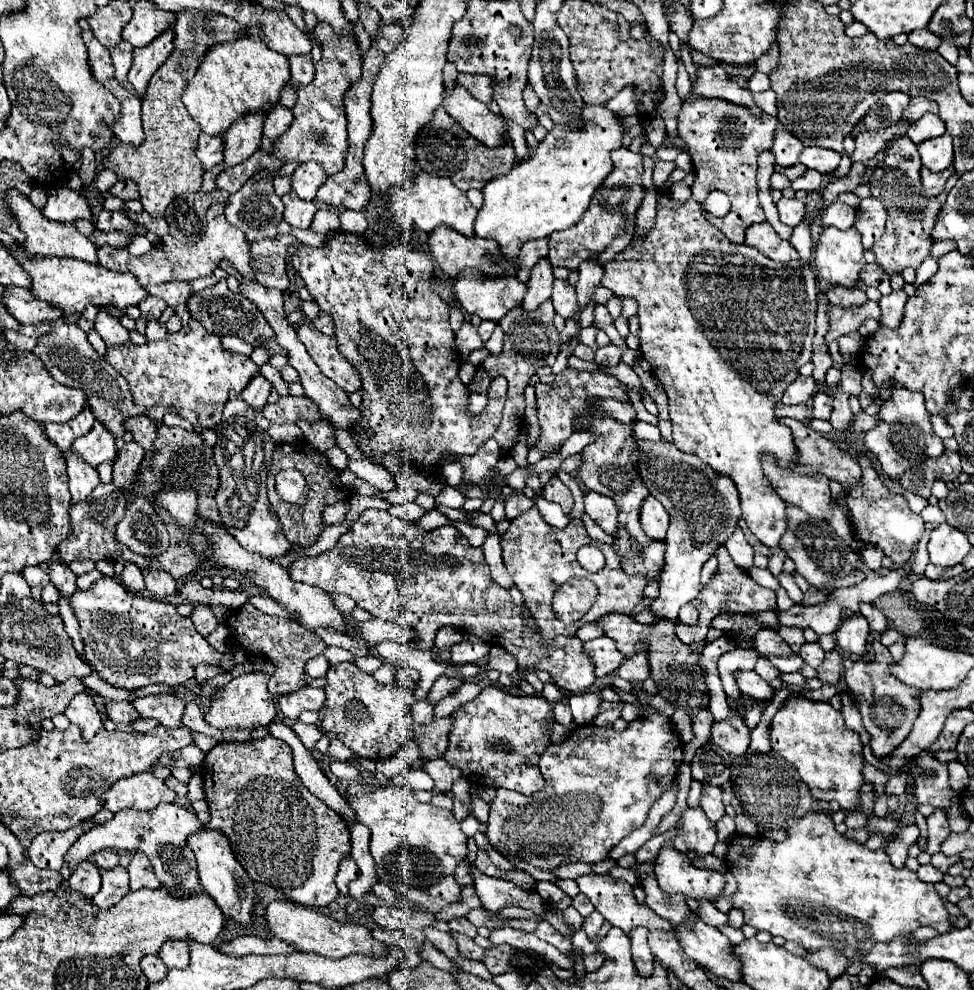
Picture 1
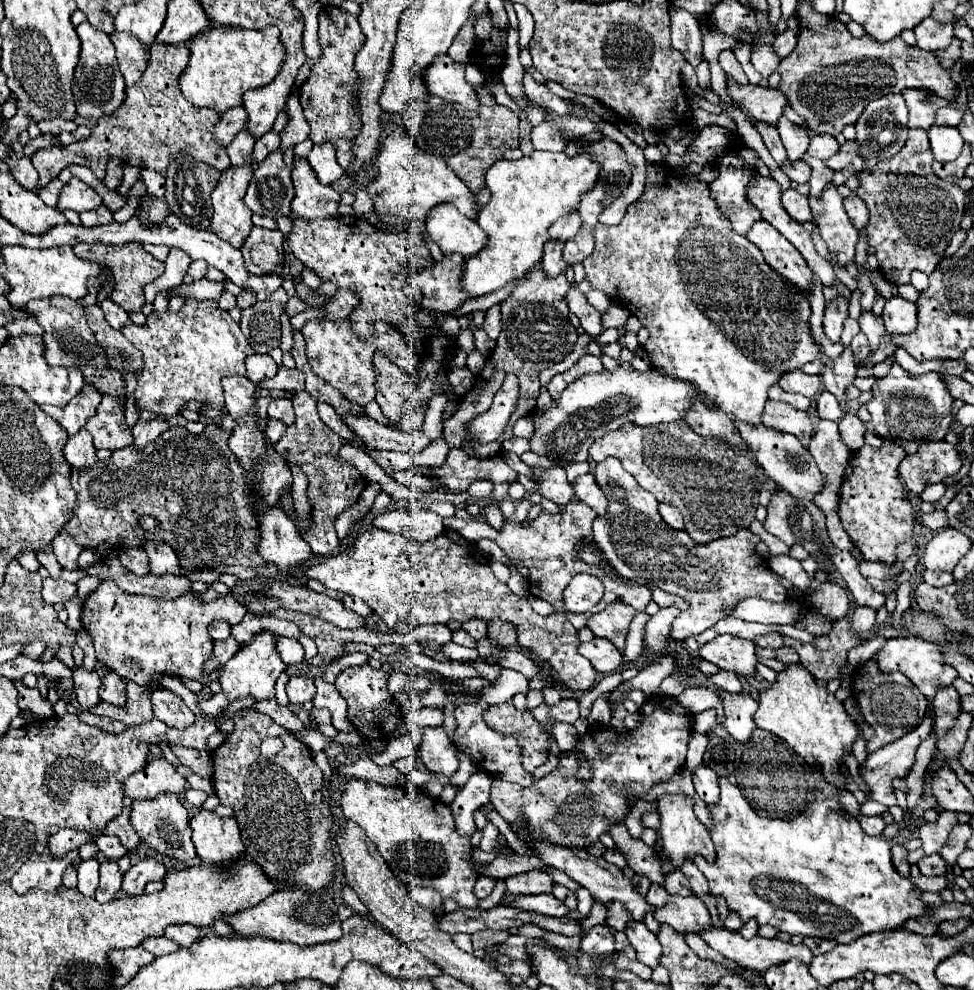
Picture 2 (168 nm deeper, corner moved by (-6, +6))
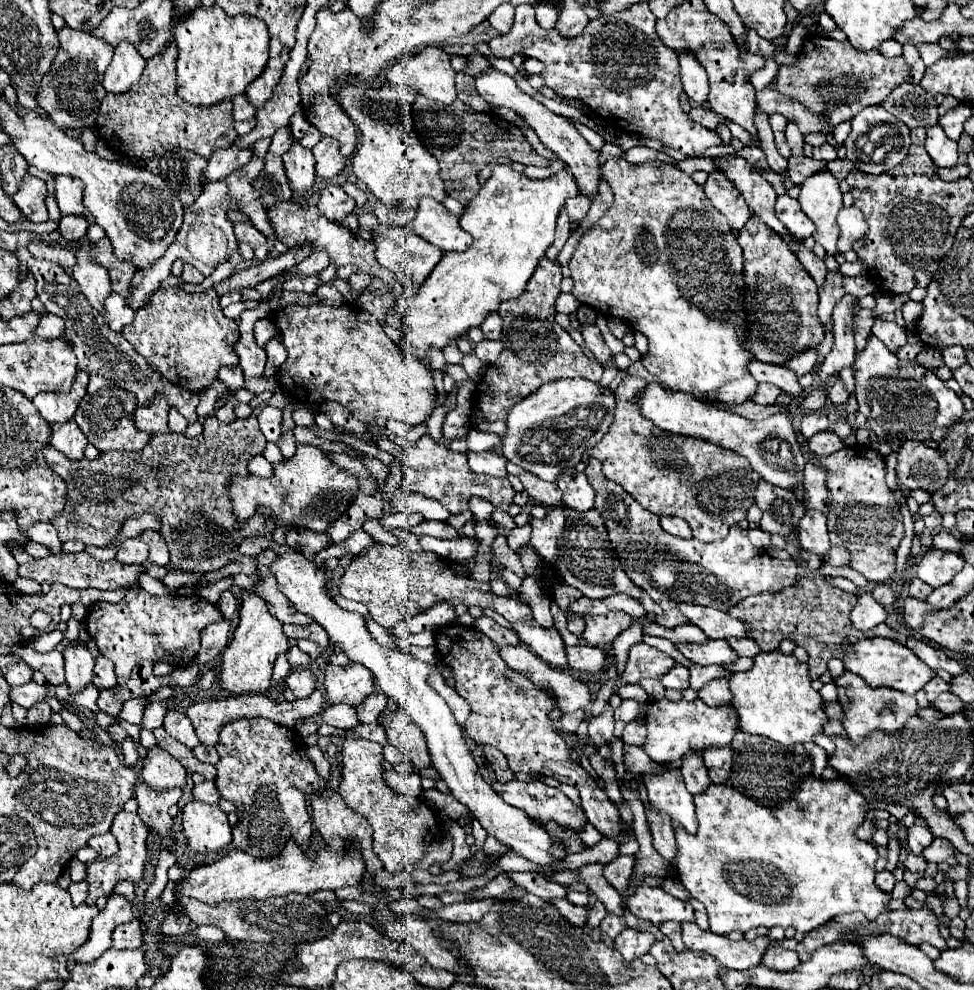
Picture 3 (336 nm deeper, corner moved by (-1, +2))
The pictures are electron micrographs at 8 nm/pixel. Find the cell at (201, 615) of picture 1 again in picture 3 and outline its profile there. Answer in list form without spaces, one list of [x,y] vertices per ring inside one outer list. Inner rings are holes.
[[[228,620],[214,622],[214,624],[206,626],[202,630],[202,648],[198,652],[196,662],[206,664],[206,662],[214,660],[216,656],[220,656],[224,652],[224,648],[228,646],[228,634],[230,634],[230,622]]]

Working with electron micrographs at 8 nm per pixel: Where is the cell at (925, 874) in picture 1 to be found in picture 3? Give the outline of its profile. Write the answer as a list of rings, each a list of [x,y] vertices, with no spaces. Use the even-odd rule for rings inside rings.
[[[910,854],[908,858],[906,858],[906,862],[904,862],[904,866],[910,870],[910,872],[924,872],[926,870],[926,866],[928,866],[928,862],[922,858],[922,856],[914,856],[914,854]]]

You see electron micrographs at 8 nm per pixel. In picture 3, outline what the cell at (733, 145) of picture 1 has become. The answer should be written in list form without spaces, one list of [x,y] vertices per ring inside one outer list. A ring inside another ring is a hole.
[[[712,172],[704,184],[704,192],[708,200],[728,218],[728,224],[734,232],[742,230],[742,226],[752,216],[744,198],[738,194],[734,184],[726,178],[724,172]]]

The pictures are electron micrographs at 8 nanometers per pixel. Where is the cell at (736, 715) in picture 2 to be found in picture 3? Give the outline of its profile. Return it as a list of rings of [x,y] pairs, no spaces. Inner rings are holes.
[[[728,680],[708,682],[702,690],[698,690],[698,698],[708,706],[732,706],[732,694],[728,688]]]

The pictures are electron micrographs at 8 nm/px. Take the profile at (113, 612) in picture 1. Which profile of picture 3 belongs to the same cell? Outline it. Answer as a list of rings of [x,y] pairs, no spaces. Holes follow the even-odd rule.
[[[132,588],[126,592],[126,596],[112,604],[112,602],[96,602],[88,608],[88,614],[84,618],[84,628],[90,634],[90,638],[96,642],[96,648],[102,656],[114,662],[116,666],[116,678],[118,684],[126,684],[130,678],[130,672],[134,666],[138,666],[140,660],[148,662],[166,662],[174,668],[190,666],[200,650],[200,632],[210,622],[224,620],[220,608],[216,604],[210,604],[208,600],[200,596],[150,596],[142,588]]]

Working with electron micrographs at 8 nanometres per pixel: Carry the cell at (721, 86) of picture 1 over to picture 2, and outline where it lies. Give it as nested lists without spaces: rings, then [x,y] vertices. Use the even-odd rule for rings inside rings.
[[[729,82],[727,90],[735,106],[743,106],[751,112],[751,116],[771,126],[775,126],[779,116],[783,116],[783,110],[789,106],[787,96],[781,90],[769,86],[739,86],[735,82]]]

